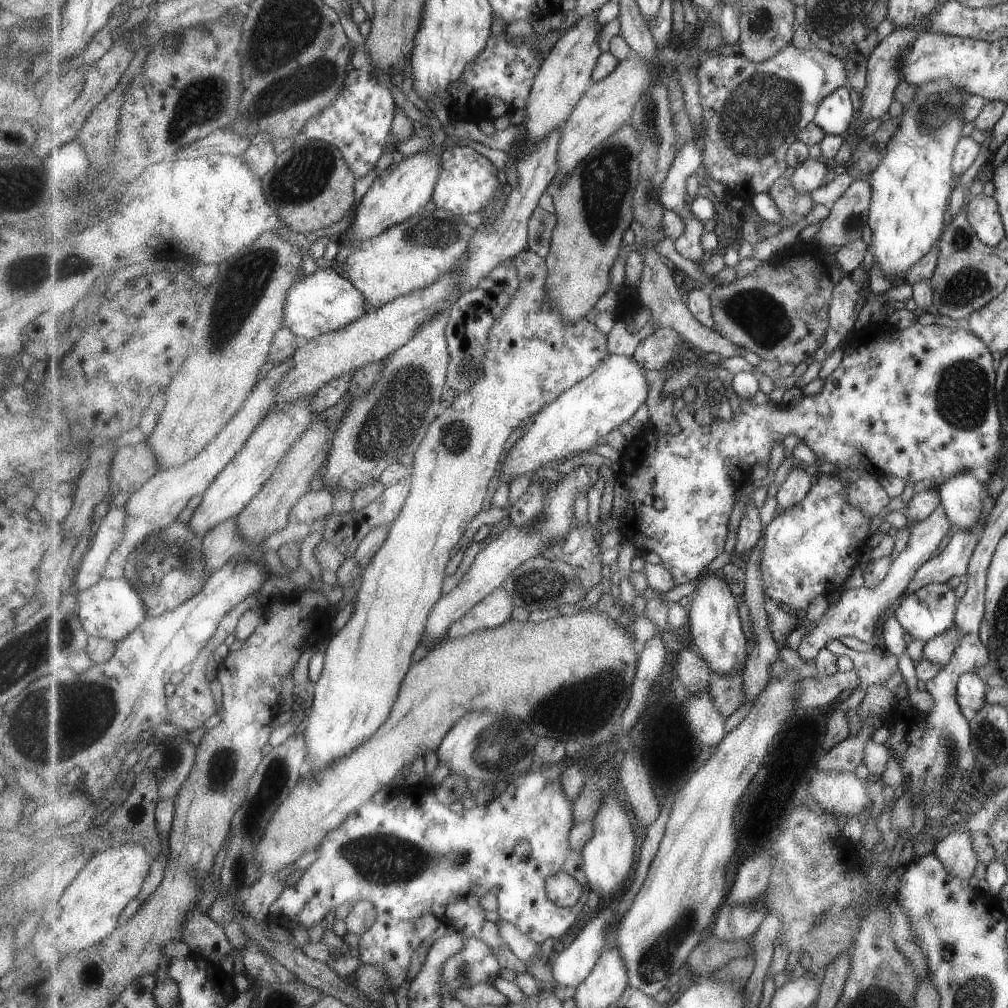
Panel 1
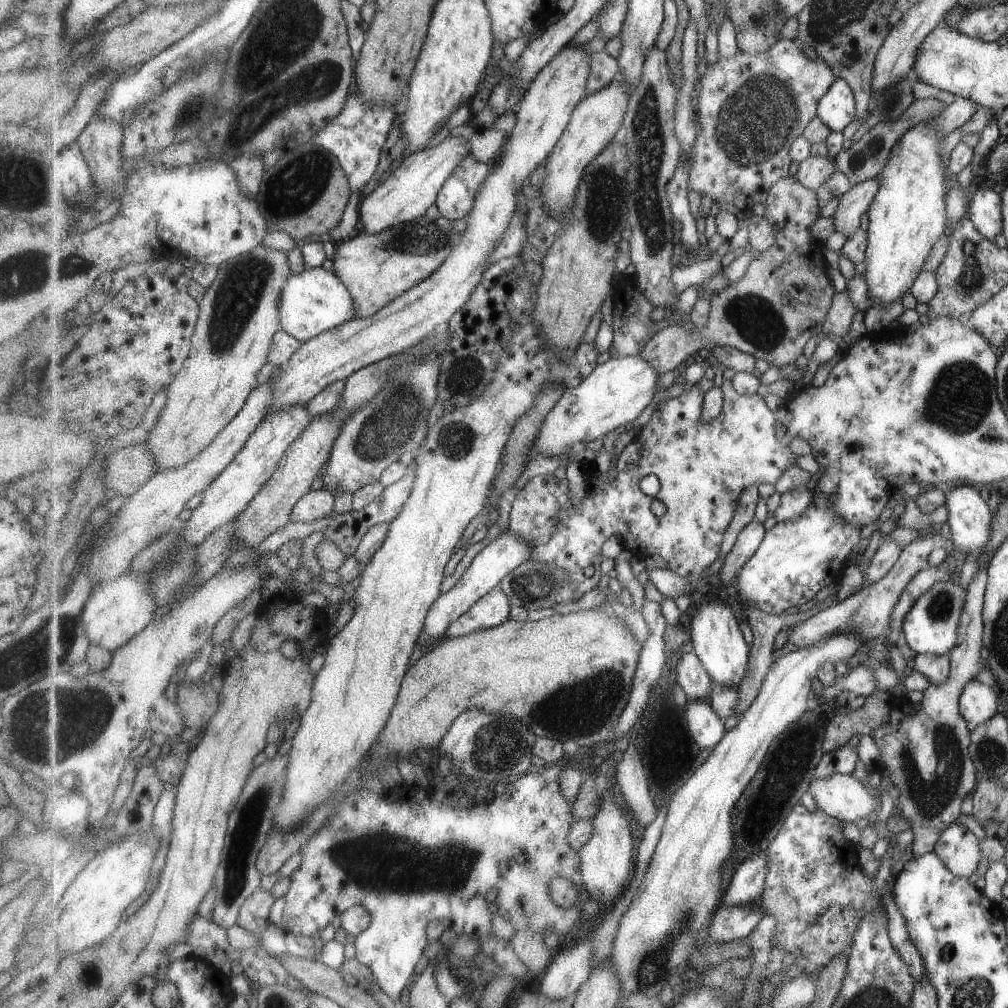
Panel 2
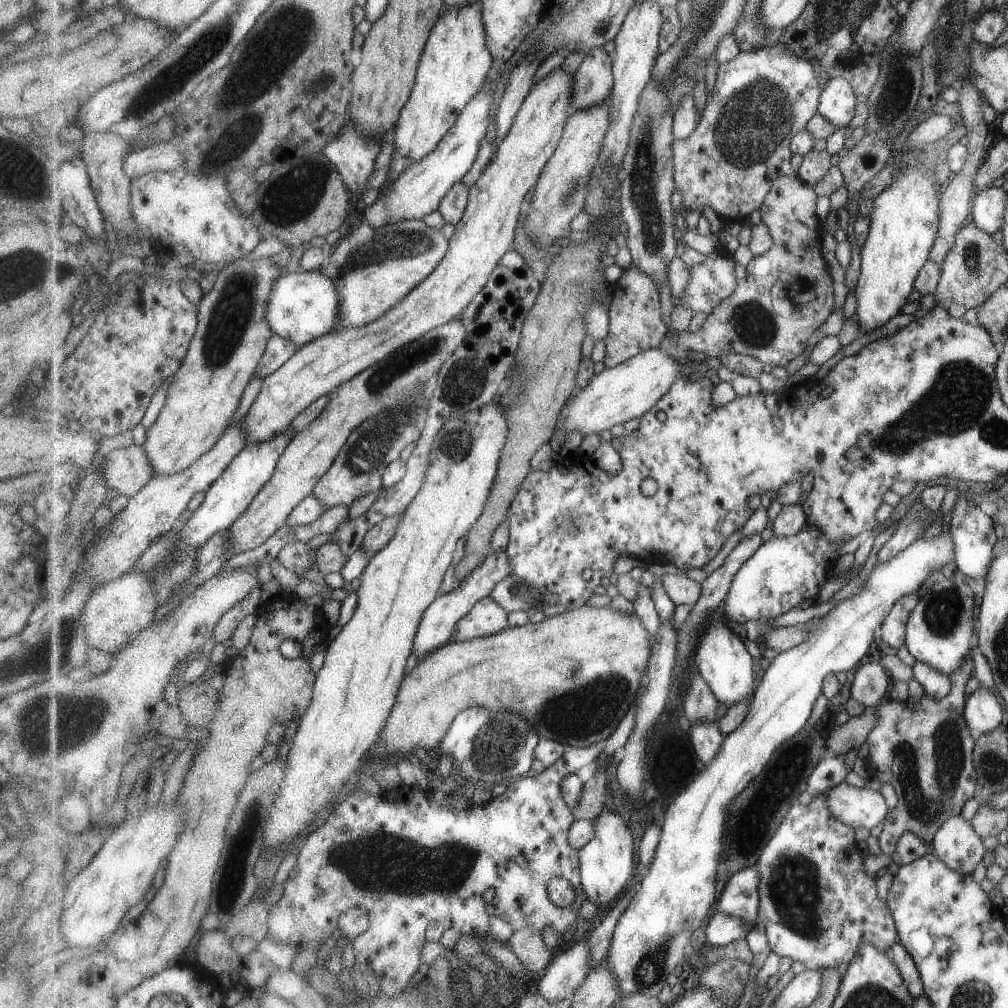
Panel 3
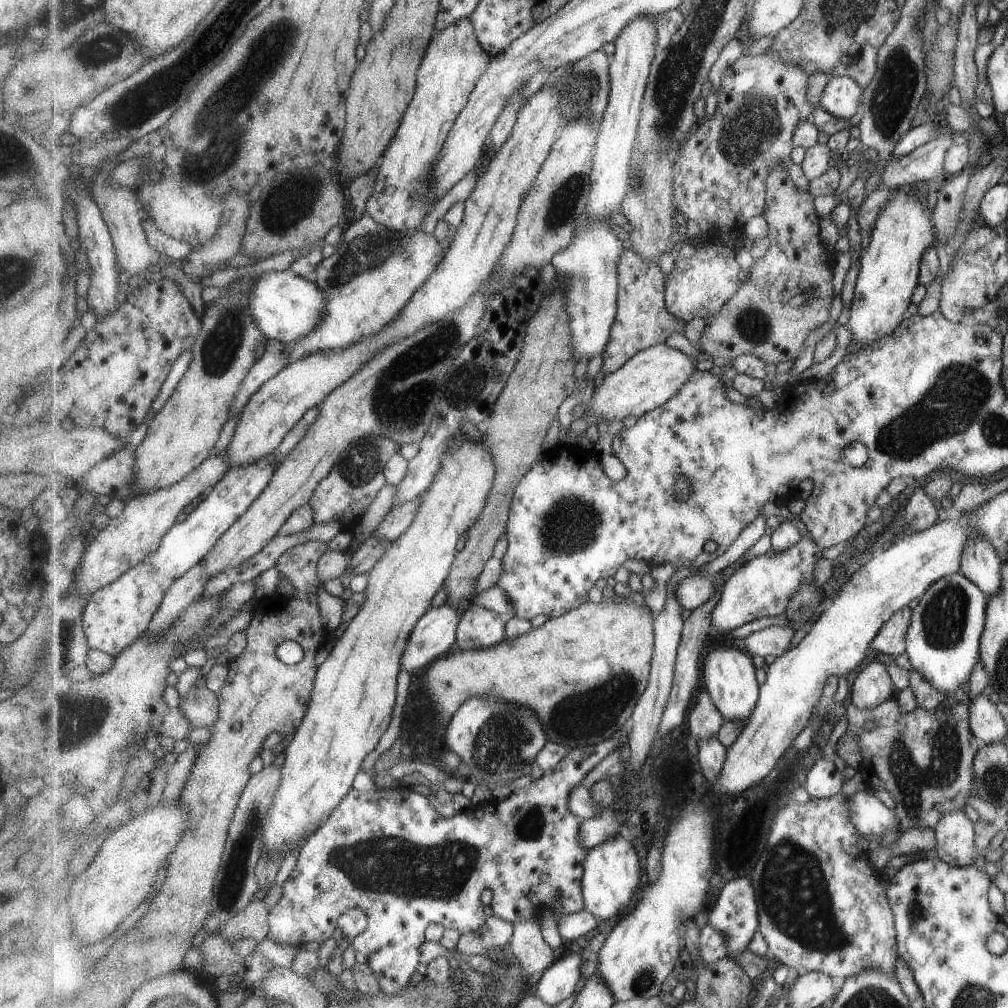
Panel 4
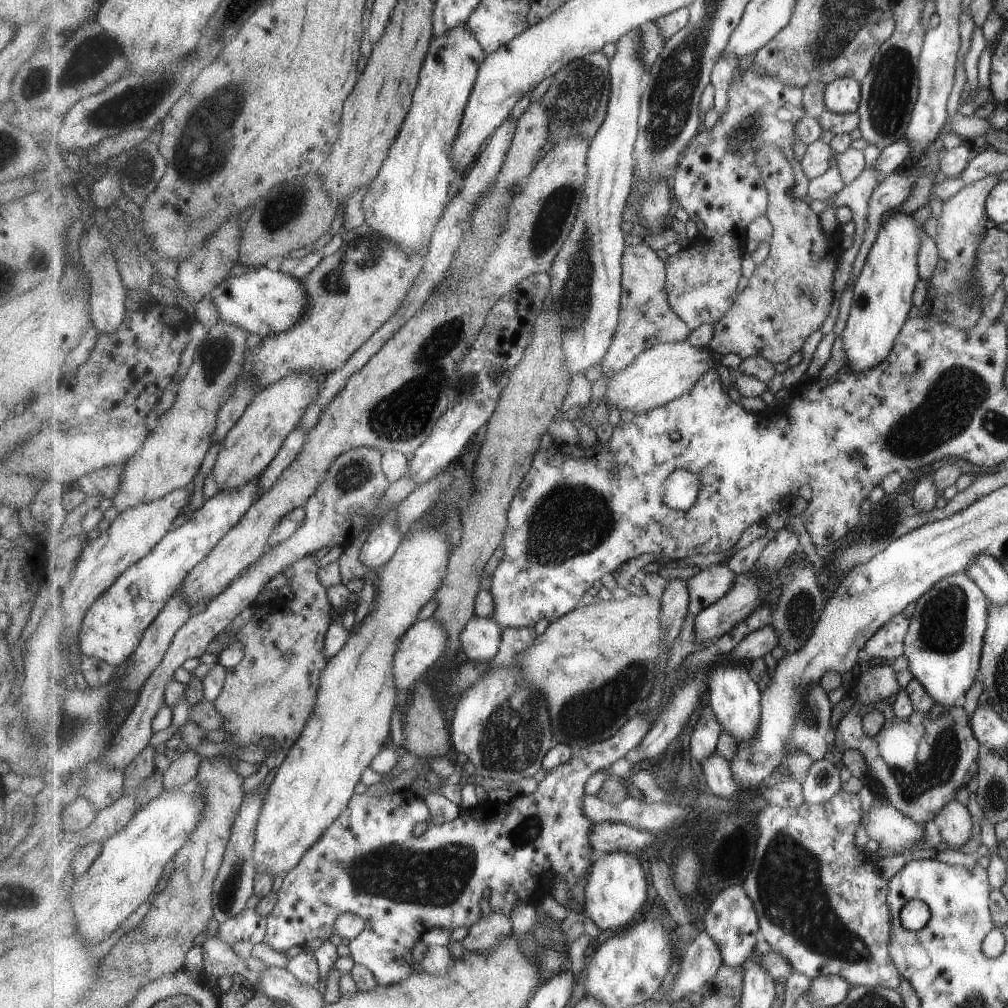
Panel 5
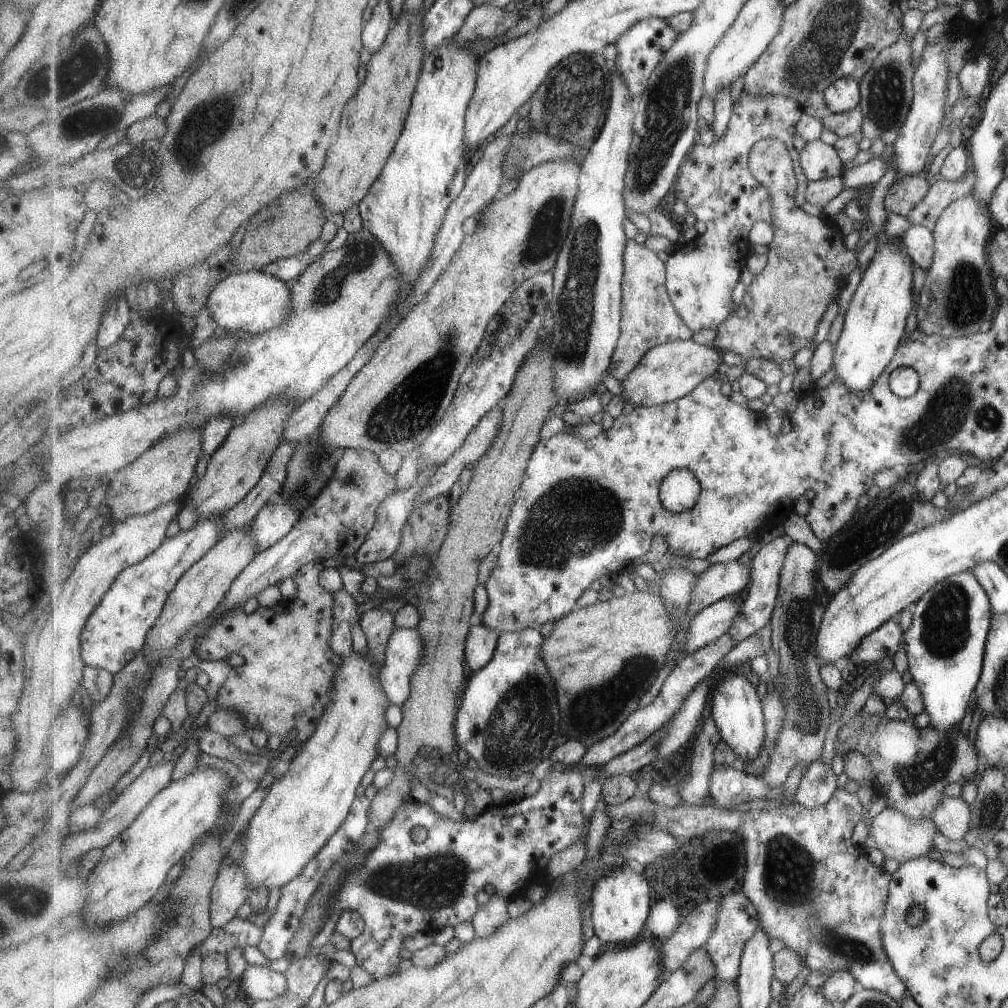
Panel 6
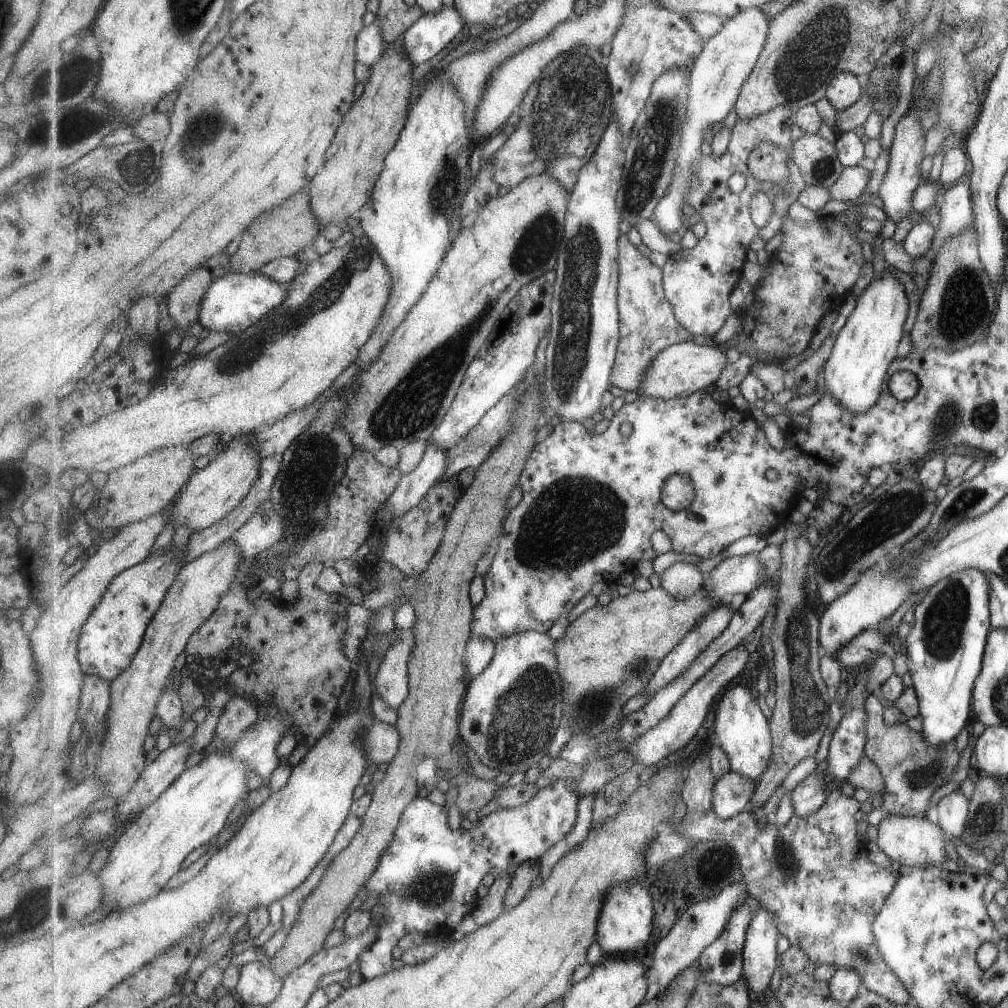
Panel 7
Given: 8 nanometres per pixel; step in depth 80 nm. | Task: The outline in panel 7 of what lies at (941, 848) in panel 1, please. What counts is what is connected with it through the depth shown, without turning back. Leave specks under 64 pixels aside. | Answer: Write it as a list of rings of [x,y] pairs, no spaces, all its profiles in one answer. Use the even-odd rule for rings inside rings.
[[[960,791],[943,795],[937,807],[937,826],[945,836],[959,838],[965,828],[968,813],[968,800]]]

